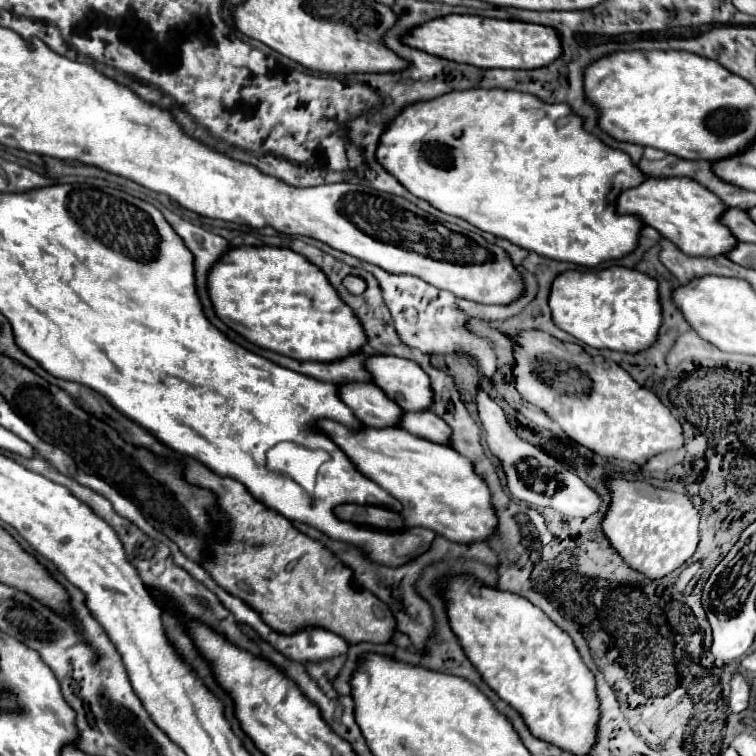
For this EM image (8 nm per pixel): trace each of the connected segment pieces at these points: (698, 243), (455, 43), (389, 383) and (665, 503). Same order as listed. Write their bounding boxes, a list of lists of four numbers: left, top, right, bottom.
[[616,177,736,255],[402,15,562,69],[366,355,434,411],[602,477,700,579]]

